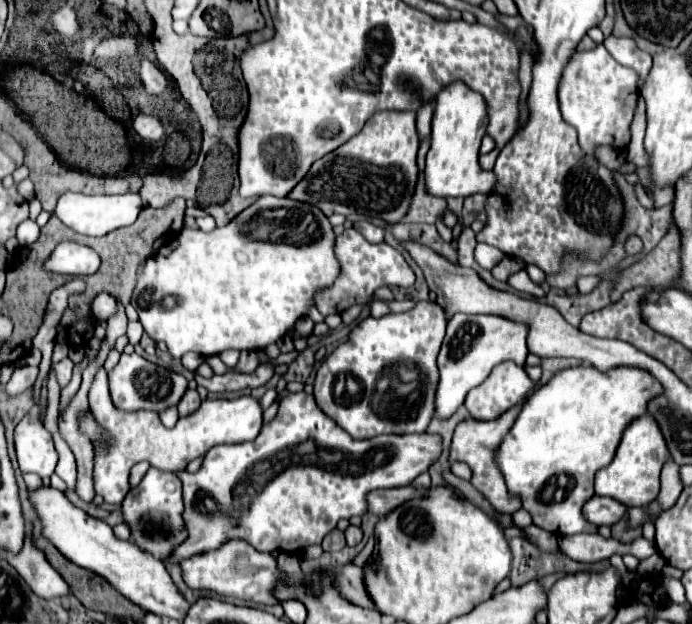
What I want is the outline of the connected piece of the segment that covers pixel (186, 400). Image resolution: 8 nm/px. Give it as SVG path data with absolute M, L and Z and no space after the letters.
M186 390L186 394L182 396L182 402L178 402L178 412L180 412L180 416L186 416L186 414L192 414L194 410L198 410L198 406L200 406L200 396L198 396L198 392L196 390Z

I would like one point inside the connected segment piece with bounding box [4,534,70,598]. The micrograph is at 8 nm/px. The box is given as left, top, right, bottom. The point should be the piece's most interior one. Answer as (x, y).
(31, 564)

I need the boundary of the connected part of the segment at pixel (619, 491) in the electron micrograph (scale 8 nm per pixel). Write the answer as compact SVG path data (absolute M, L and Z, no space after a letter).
M650 414L640 416L624 430L622 442L620 442L610 466L602 468L596 474L596 494L610 496L628 508L646 506L656 498L656 494L660 490L660 470L668 460L670 460L668 446L660 432L658 422Z

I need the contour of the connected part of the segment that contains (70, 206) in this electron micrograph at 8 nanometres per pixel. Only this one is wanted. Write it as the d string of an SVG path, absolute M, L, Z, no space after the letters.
M66 192L58 198L54 214L56 214L56 218L60 218L68 228L72 228L78 234L104 236L116 228L130 226L138 218L142 208L144 208L144 204L142 204L142 198L138 192L112 194L112 196L88 196L88 194Z

